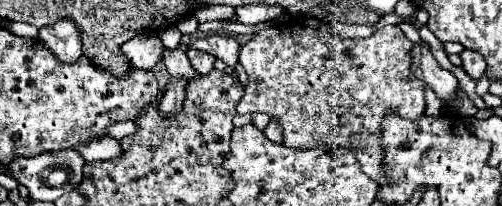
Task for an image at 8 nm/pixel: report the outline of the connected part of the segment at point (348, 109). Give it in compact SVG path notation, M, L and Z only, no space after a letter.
M295 16L285 24L271 26L255 34L251 42L241 48L239 62L249 74L249 84L237 104L239 114L267 112L283 126L283 144L291 148L317 148L317 146L345 146L355 154L361 170L377 184L387 184L385 176L385 148L381 146L381 122L387 110L395 110L401 118L419 120L425 114L425 88L423 82L411 72L413 42L401 28L381 28L369 38L347 40L331 34L325 20L313 16Z

